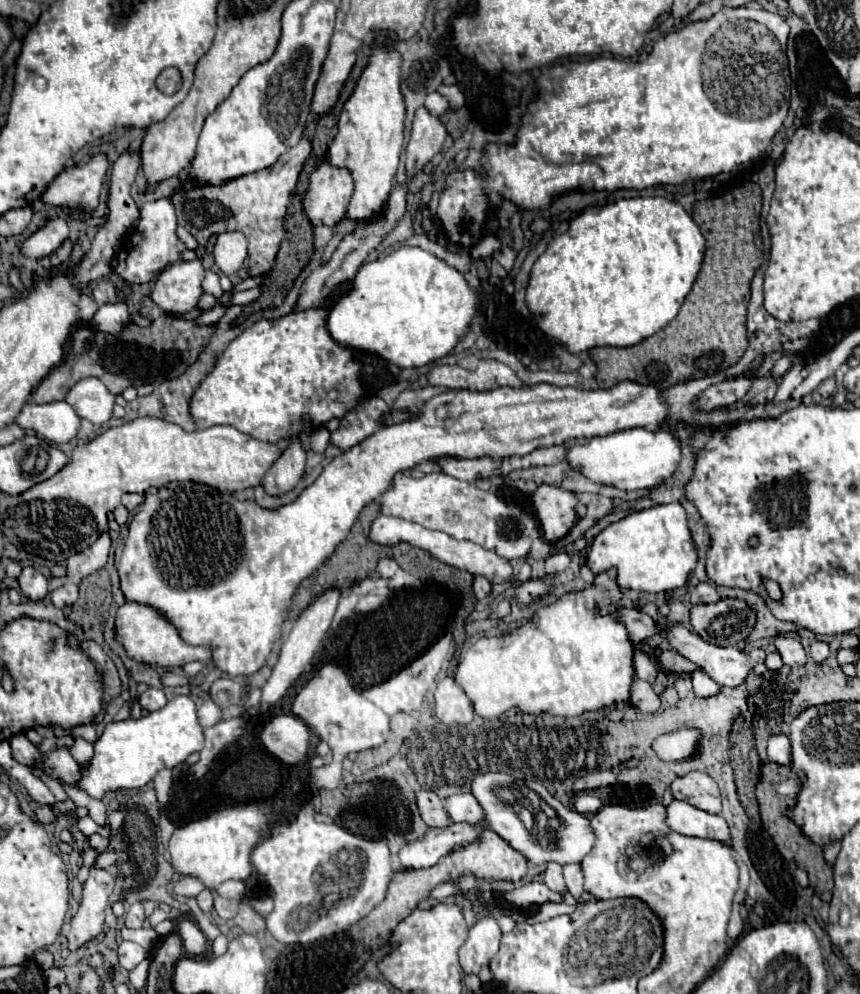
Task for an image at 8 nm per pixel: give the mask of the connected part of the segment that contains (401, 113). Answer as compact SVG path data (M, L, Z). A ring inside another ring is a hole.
M393 47L371 51L367 69L359 77L353 95L343 105L339 115L339 131L329 147L329 163L339 169L349 169L355 183L345 213L345 219L353 223L359 223L359 219L371 219L375 211L383 211L395 185L405 129L405 103L399 91L399 63L401 57L393 51Z

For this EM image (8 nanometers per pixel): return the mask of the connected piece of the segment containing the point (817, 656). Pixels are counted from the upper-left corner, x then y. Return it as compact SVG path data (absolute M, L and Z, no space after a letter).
M815 641L815 643L811 643L809 653L811 653L813 661L821 663L821 661L823 661L823 659L827 659L827 655L829 655L829 645L827 645L827 643L823 643L823 641Z

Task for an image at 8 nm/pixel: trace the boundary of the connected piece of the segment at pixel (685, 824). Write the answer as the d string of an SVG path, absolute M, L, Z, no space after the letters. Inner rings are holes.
M673 799L667 805L667 815L665 823L681 835L689 837L707 837L707 839L717 839L727 845L731 845L729 837L729 827L721 815L711 815L705 813L685 801Z

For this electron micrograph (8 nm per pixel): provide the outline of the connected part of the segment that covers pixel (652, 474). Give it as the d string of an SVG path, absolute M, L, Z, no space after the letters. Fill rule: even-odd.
M625 429L605 437L591 437L583 443L575 443L567 447L565 459L575 471L593 483L613 485L623 491L651 489L673 475L681 459L681 445L675 435L663 429L659 429L659 433L645 429Z

